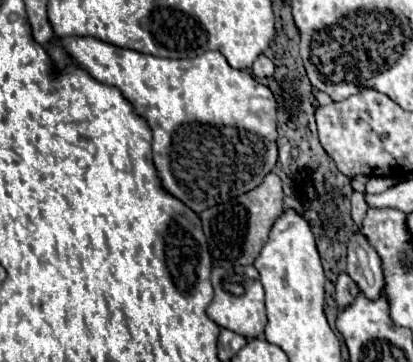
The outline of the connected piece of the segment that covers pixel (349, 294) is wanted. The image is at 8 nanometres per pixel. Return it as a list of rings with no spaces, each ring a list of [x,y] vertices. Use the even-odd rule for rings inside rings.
[[[342,272],[342,274],[338,276],[338,280],[336,280],[336,294],[334,294],[338,306],[340,306],[340,308],[346,308],[346,306],[356,298],[356,294],[358,294],[356,282],[354,282],[346,272]]]

